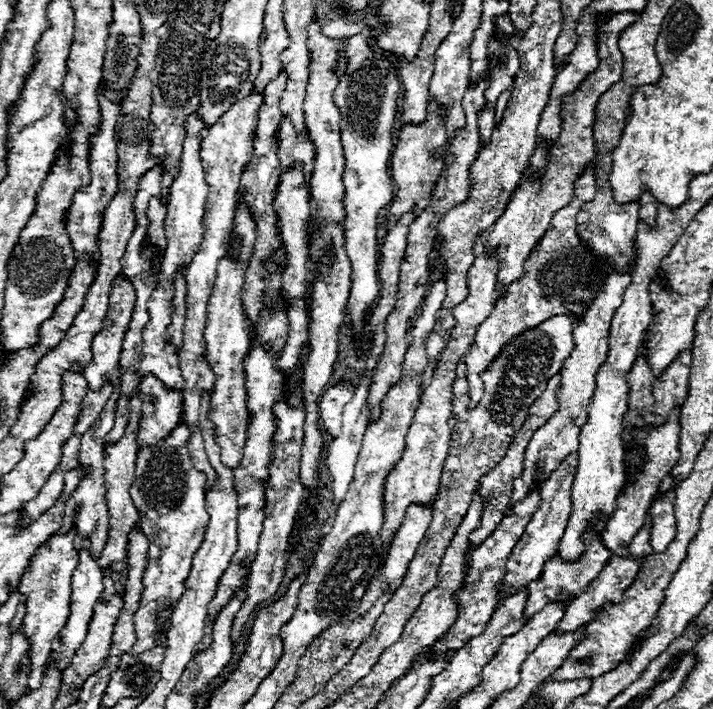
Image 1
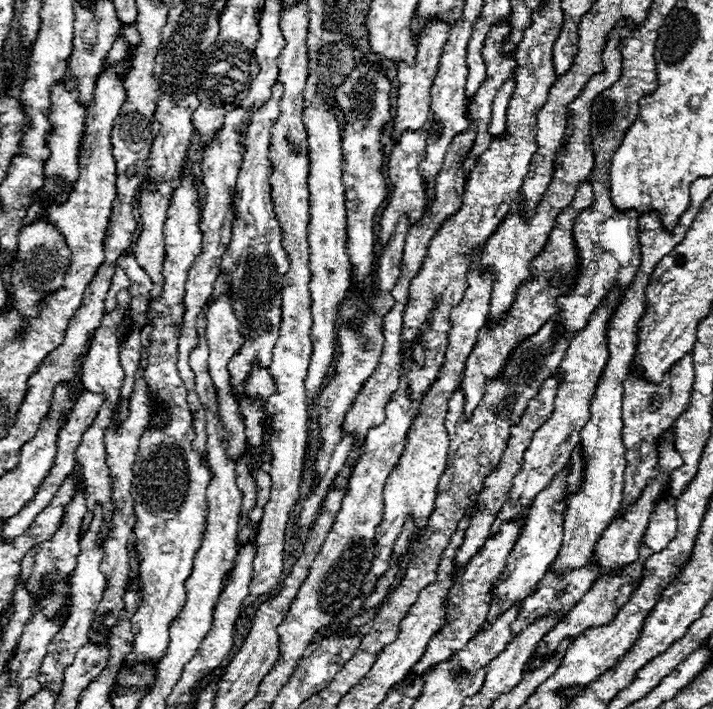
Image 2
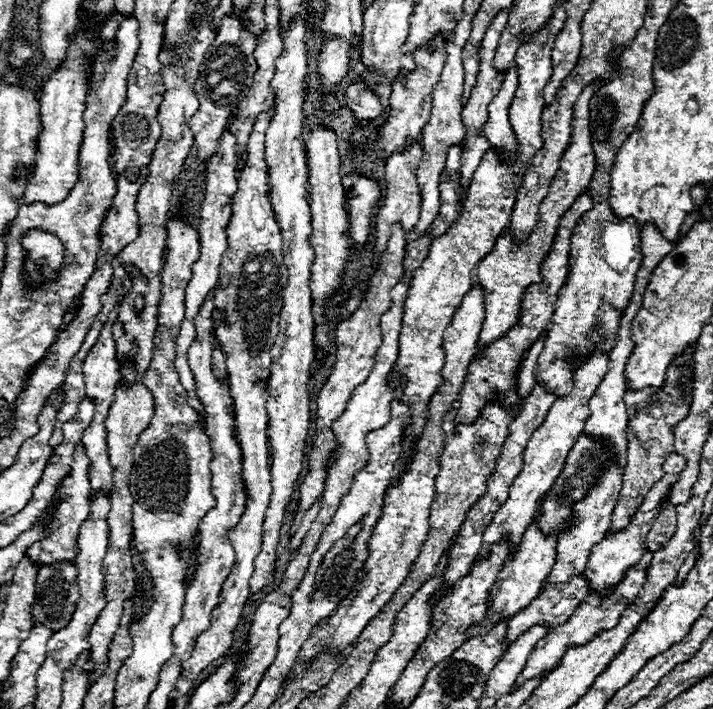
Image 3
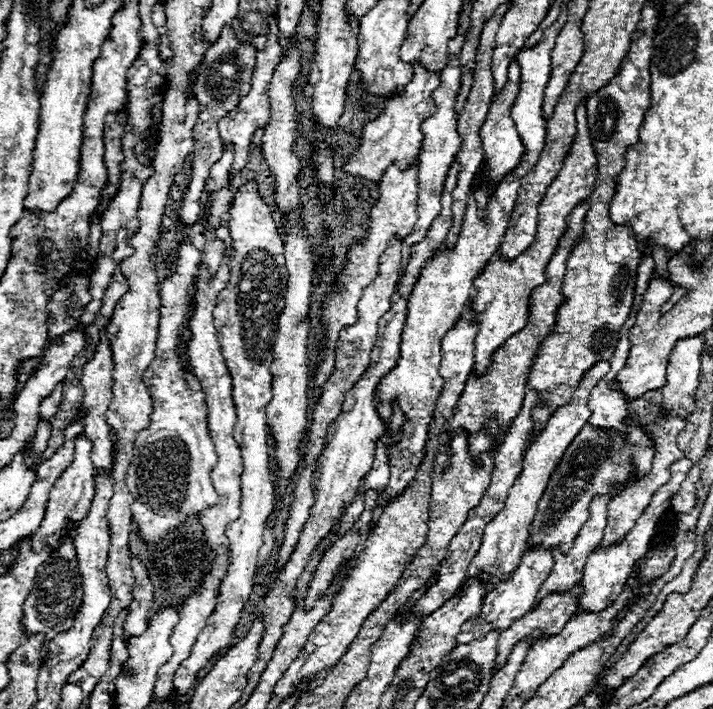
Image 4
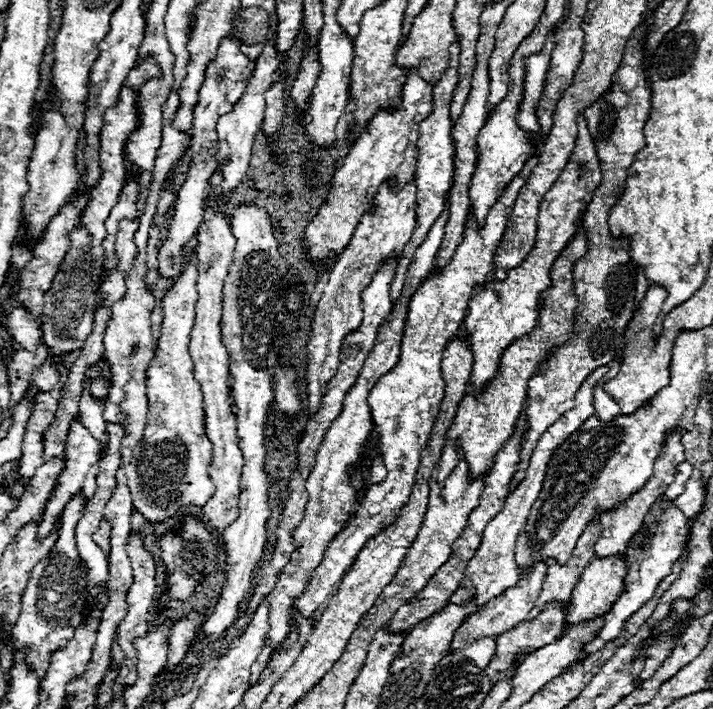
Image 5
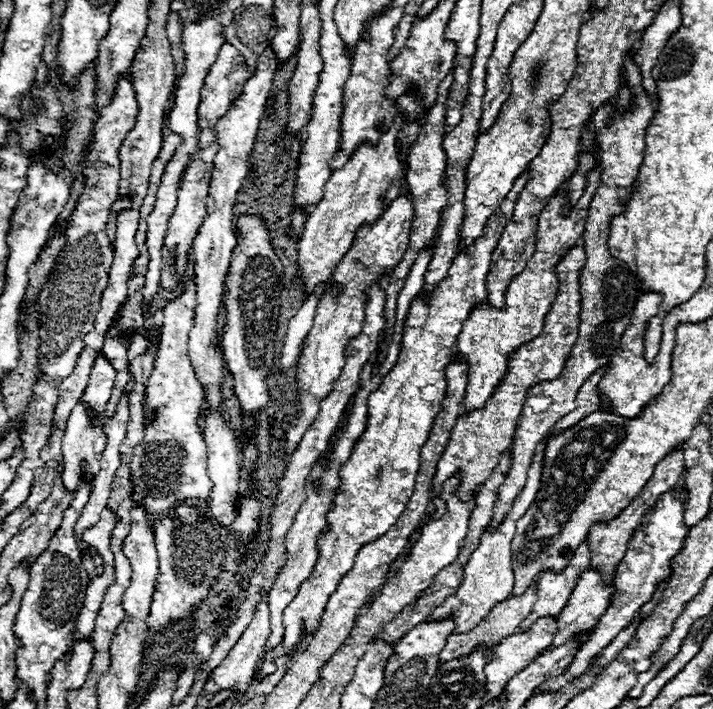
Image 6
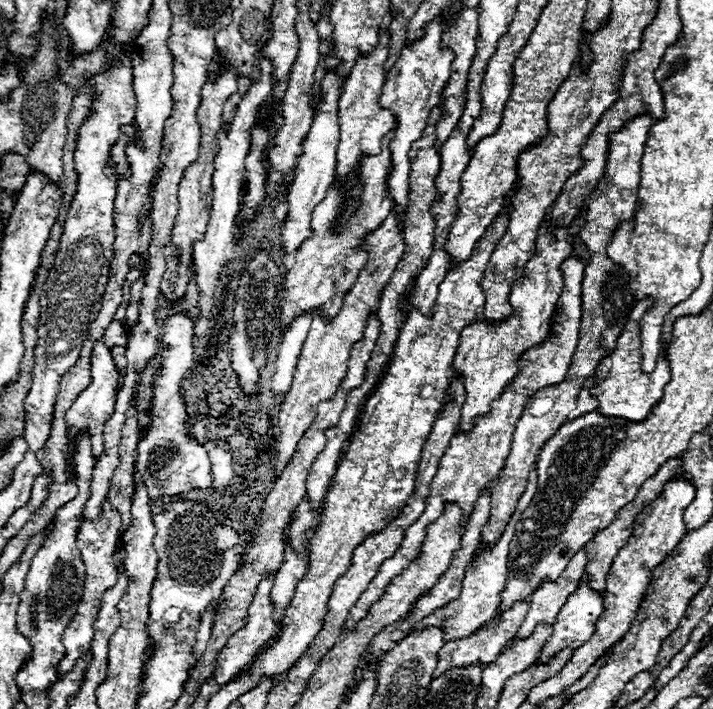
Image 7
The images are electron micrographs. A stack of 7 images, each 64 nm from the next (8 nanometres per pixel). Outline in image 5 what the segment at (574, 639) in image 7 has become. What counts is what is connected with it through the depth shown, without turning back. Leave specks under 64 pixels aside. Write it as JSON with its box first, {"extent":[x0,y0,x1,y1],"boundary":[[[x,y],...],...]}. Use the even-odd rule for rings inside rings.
{"extent":[566,554,628,626],"boundary":[[[622,554],[622,556],[608,556],[608,558],[594,556],[590,560],[588,568],[582,572],[580,584],[576,584],[576,588],[572,592],[566,626],[576,624],[578,620],[592,620],[592,616],[602,616],[608,612],[608,608],[612,608],[612,604],[618,600],[618,596],[624,590],[624,576],[628,574],[624,558],[626,556]]]}

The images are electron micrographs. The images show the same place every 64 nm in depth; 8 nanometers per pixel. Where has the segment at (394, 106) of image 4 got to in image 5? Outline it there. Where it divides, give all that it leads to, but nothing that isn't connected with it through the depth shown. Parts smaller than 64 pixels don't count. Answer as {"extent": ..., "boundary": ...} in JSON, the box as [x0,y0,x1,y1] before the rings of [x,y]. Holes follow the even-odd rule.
{"extent":[306,72,434,258],"boundary":[[[412,72],[410,80],[402,88],[400,106],[396,110],[378,112],[360,132],[348,152],[348,158],[334,172],[328,204],[320,208],[320,214],[306,228],[306,248],[312,258],[324,258],[330,250],[342,252],[346,248],[360,216],[370,210],[372,198],[384,180],[394,180],[396,188],[404,188],[404,184],[414,176],[418,158],[416,140],[420,136],[418,124],[426,120],[434,110],[432,88],[434,86],[430,82],[422,80],[416,72]]]}

